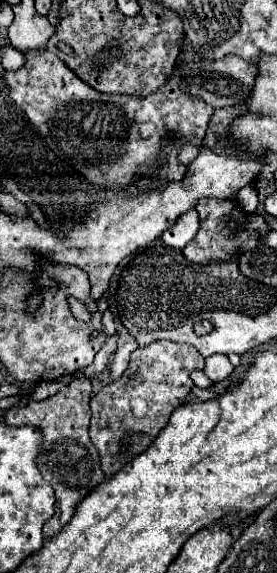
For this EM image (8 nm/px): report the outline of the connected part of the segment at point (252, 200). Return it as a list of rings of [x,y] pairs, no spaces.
[[[252,184],[244,186],[244,188],[238,192],[238,202],[240,202],[240,206],[244,208],[244,212],[254,212],[256,206],[258,206],[258,190],[256,190]]]

